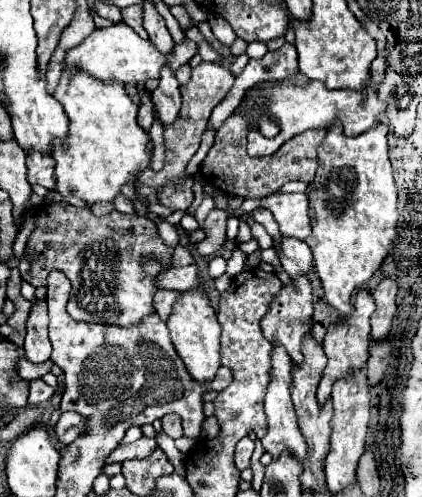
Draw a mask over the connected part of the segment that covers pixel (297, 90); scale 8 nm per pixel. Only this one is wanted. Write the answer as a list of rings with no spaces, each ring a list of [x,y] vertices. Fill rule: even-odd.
[[[311,82],[309,86],[279,86],[279,84],[265,84],[261,90],[249,90],[249,94],[243,100],[247,106],[267,106],[271,120],[277,120],[281,124],[281,132],[275,138],[265,138],[259,132],[259,126],[253,126],[249,132],[249,156],[261,158],[261,156],[271,156],[283,142],[289,138],[311,130],[311,128],[329,128],[335,118],[341,120],[345,136],[357,136],[367,132],[377,124],[379,114],[385,112],[387,104],[377,98],[377,92],[367,84],[365,86],[365,98],[363,92],[355,90],[329,90],[321,82]]]

